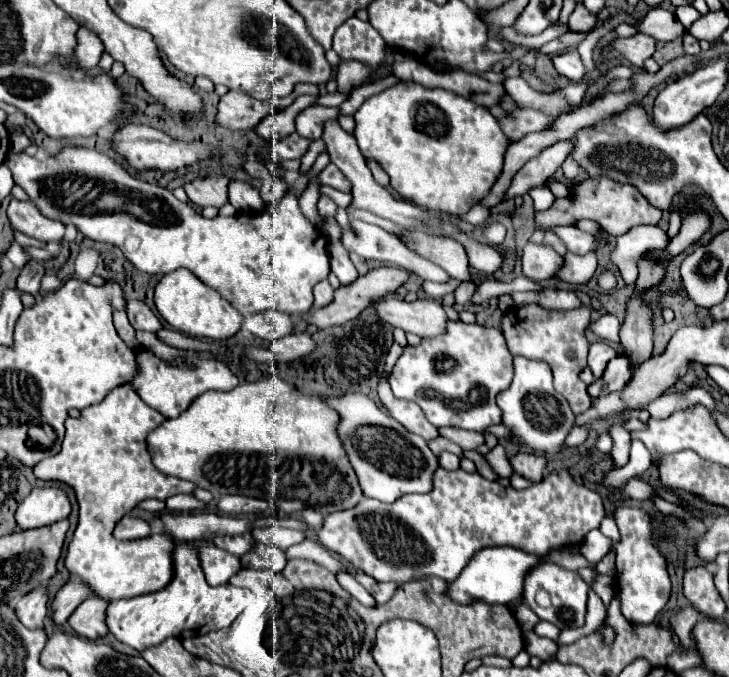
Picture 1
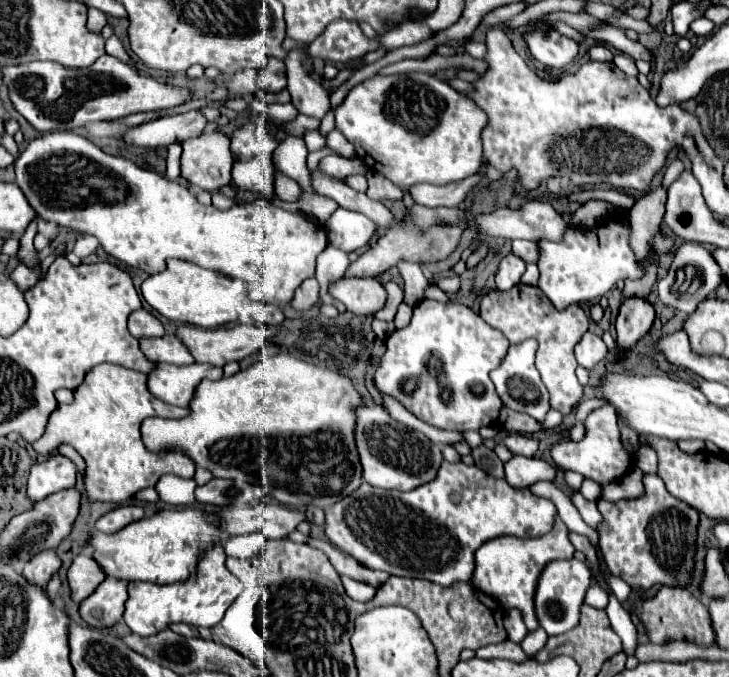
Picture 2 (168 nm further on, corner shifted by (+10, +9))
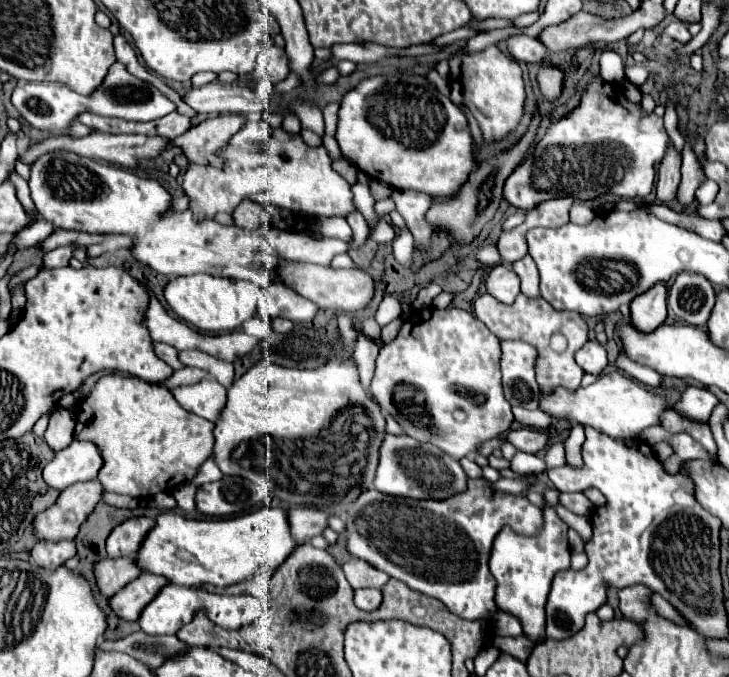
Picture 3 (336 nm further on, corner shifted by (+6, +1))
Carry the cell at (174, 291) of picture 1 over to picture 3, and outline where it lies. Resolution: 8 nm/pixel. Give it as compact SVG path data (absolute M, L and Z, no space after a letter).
M194 273L194 275L174 277L166 285L164 297L172 307L172 311L178 317L182 317L186 323L194 325L196 329L204 333L224 333L224 331L238 329L246 319L250 319L256 313L256 303L258 303L256 291L258 291L258 285L250 281Z

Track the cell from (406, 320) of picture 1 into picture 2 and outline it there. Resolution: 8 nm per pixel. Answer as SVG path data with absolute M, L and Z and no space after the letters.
M338 279L328 293L340 299L354 315L374 315L386 307L388 293L378 279Z

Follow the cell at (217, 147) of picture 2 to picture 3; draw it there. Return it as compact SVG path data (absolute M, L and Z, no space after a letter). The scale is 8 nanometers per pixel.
M236 113L212 117L192 127L178 139L174 139L174 145L182 147L186 159L194 159L194 163L222 165L222 159L218 159L216 151L222 149L230 139L230 135L238 133L246 121L248 121L246 115L236 115Z

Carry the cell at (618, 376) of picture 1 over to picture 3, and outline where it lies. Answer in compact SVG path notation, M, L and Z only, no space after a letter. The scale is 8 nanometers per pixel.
M656 283L646 295L638 295L630 305L632 325L640 331L650 333L654 327L660 327L666 319L666 299L668 299L668 283Z

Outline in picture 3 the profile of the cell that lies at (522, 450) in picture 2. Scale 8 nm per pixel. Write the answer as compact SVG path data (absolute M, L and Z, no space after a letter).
M514 429L508 433L506 437L518 451L524 451L524 453L538 453L546 447L546 441L548 441L548 435L544 431L536 431L536 429Z

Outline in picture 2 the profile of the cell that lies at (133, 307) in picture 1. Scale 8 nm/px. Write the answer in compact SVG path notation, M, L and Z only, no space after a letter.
M138 309L138 311L132 311L128 317L128 331L136 339L140 339L140 337L158 337L164 333L164 327L146 309Z

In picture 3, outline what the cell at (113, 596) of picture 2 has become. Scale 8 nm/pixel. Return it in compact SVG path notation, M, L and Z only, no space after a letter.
M142 573L138 579L134 579L132 583L128 583L126 589L118 591L112 599L110 605L116 611L118 617L128 619L128 621L136 621L142 613L142 609L158 595L158 591L168 585L170 581L162 575L154 575L154 573Z

